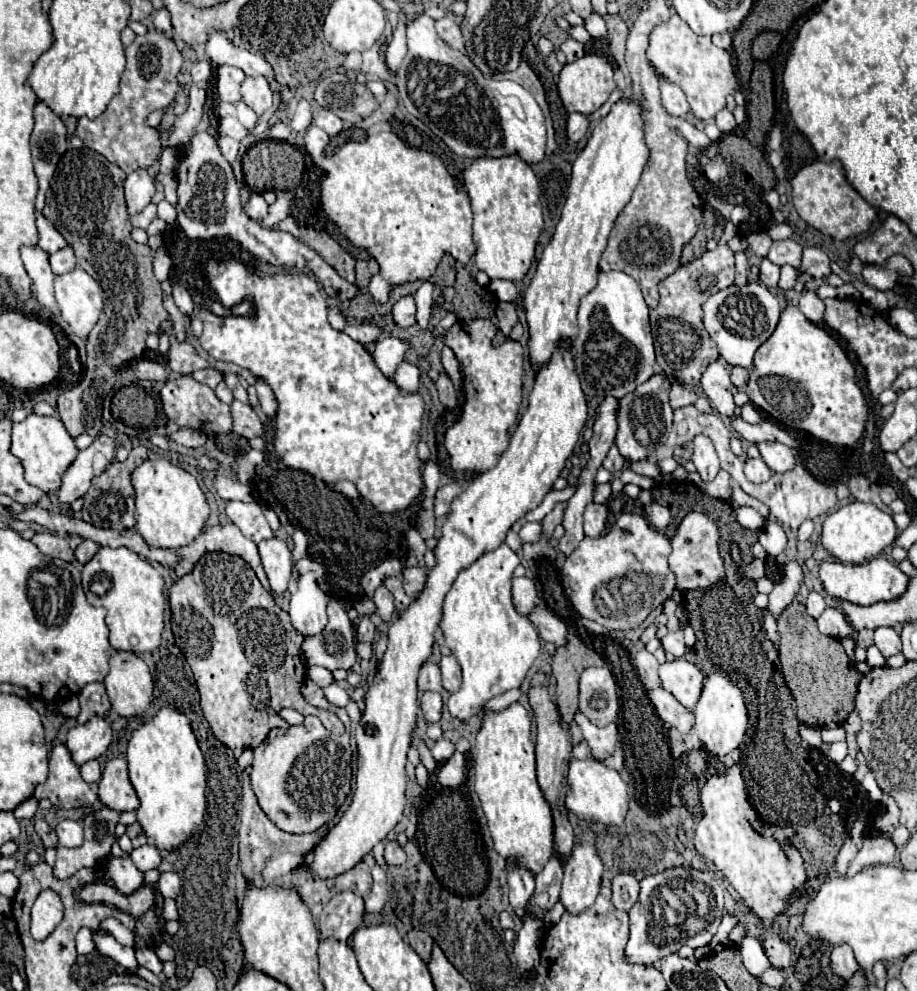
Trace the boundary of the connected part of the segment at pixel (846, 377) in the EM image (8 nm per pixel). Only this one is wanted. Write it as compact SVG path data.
M786 306L776 332L756 350L746 394L780 426L804 430L834 446L852 446L862 436L868 418L868 402L856 384L846 352L796 306Z

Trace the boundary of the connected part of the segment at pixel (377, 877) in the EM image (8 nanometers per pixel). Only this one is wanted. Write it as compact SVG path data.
M374 866L372 868L372 878L374 878L372 892L370 892L368 900L366 900L366 912L368 914L380 912L384 902L386 902L386 872L380 866Z

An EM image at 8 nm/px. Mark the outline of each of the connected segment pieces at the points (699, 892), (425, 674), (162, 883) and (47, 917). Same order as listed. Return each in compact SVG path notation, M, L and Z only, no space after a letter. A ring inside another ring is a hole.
M676 866L662 874L648 876L640 882L638 902L630 908L630 940L624 948L624 960L630 964L652 966L668 954L678 952L684 944L692 948L706 946L718 930L724 912L722 886L710 872L698 872L692 868ZM660 900L678 912L678 916L658 916Z
M424 662L420 668L420 676L418 676L418 690L426 692L426 690L434 690L434 692L442 692L442 684L440 684L440 668L432 662Z
M162 872L156 886L164 898L176 898L176 894L180 892L180 878L176 872Z
M40 894L32 906L32 936L44 940L62 920L62 900L58 896Z

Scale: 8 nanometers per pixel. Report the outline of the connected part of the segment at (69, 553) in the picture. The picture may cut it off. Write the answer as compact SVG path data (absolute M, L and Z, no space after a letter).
M42 532L32 538L32 542L44 552L48 558L62 558L66 562L76 562L74 550L68 546L68 540L62 536L56 536L52 532Z

